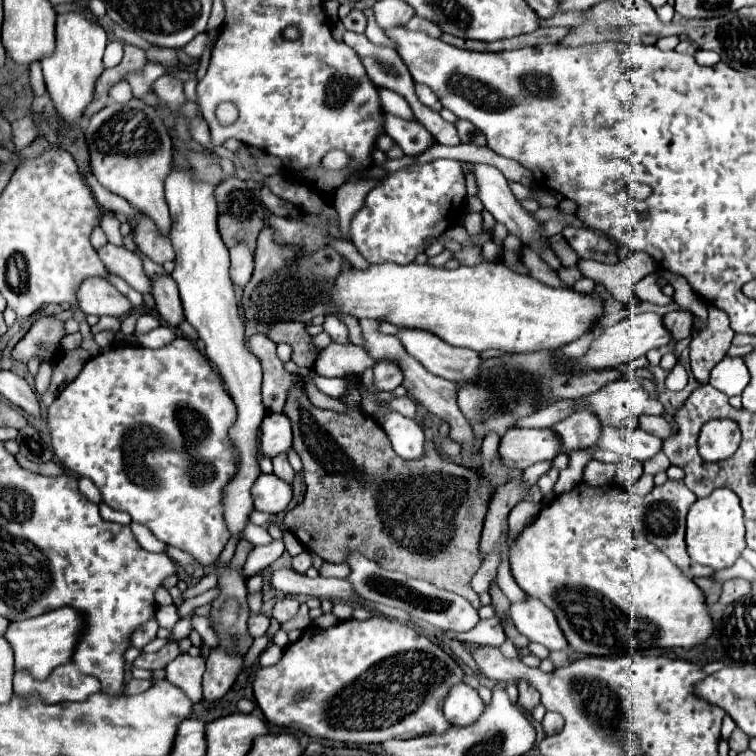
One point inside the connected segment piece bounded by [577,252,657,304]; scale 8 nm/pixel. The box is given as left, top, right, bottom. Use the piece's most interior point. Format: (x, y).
(620, 279)

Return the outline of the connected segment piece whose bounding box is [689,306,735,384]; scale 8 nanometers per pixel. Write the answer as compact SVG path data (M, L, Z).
M709 306L709 318L703 328L691 328L691 372L701 384L707 384L711 368L725 358L733 336L727 314L715 306Z

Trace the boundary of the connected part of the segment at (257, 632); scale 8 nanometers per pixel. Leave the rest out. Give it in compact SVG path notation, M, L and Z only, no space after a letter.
M263 614L251 616L251 618L249 618L249 622L247 622L247 628L249 628L249 634L251 634L253 638L263 636L263 634L267 632L267 628L269 628L269 618L267 618L267 616L263 616Z

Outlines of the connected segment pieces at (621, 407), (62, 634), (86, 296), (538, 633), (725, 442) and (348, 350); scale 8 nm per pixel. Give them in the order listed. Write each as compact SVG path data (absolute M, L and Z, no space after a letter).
M613 380L607 386L603 386L597 394L591 394L583 400L589 402L589 406L593 408L593 412L597 414L597 418L603 424L621 426L621 428L629 428L629 430L637 428L637 418L641 414L661 414L663 412L661 402L657 402L655 398L649 398L649 394L635 380Z
M57 608L37 618L11 622L3 636L15 650L15 670L29 670L33 678L45 680L55 666L61 666L71 658L79 634L81 634L81 616L73 608Z
M85 278L77 288L77 306L85 314L121 318L131 312L131 302L103 278Z
M527 596L523 602L511 604L511 622L531 642L539 642L549 650L567 648L567 640L555 620L555 614L539 600Z
M710 420L701 428L697 446L705 460L723 460L735 454L742 434L738 424L732 420Z
M331 342L317 354L315 372L321 376L359 376L375 362L369 354L355 344L335 344Z

